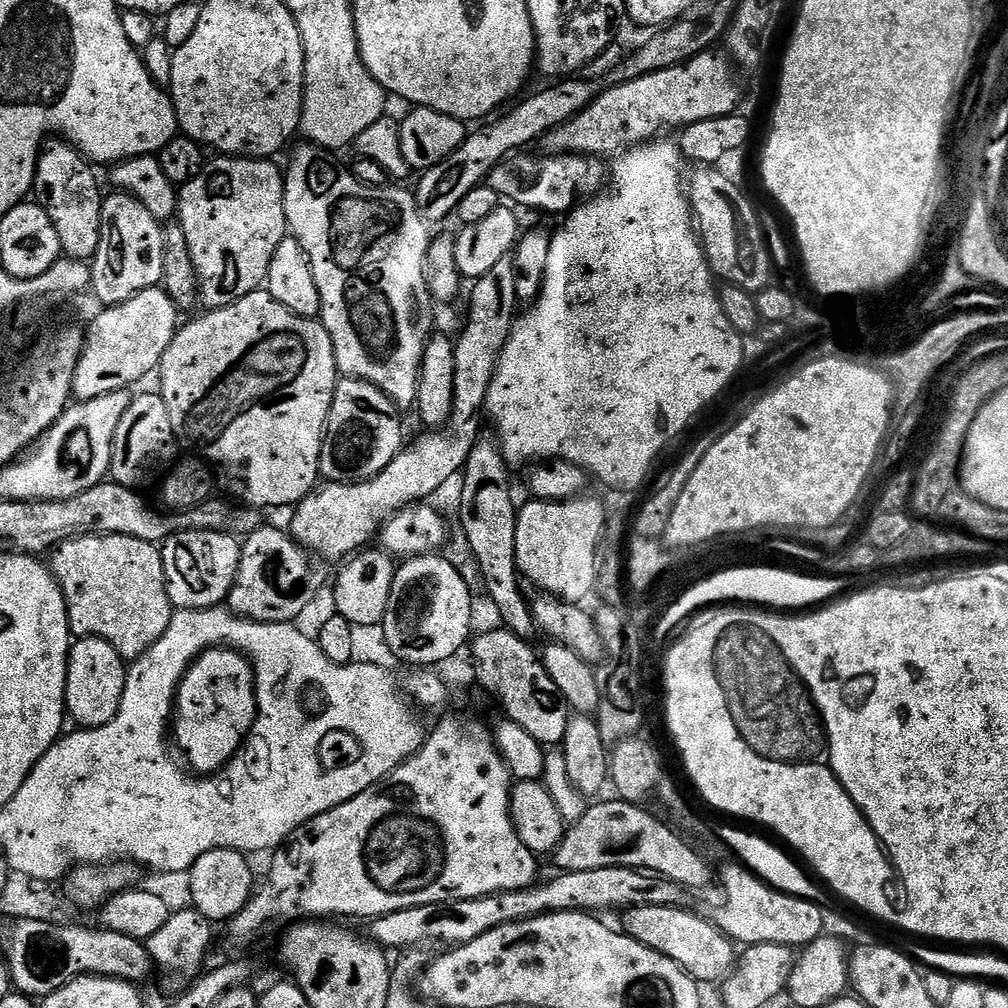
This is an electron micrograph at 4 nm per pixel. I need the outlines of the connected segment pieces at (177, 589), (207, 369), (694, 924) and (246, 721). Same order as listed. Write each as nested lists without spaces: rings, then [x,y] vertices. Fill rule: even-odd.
[[[185,530],[175,532],[173,536],[163,541],[164,573],[173,609],[215,608],[223,605],[238,574],[240,546],[241,541],[224,530],[218,532]]]
[[[266,290],[251,292],[230,306],[213,308],[203,314],[205,316],[190,321],[185,328],[183,325],[177,331],[176,336],[170,342],[170,346],[164,351],[164,357],[160,360],[158,369],[158,377],[160,376],[158,391],[166,402],[166,410],[170,414],[170,426],[174,430],[176,439],[183,447],[185,444],[192,451],[189,453],[207,461],[218,473],[218,476],[218,471],[220,471],[220,476],[224,479],[229,494],[237,496],[241,505],[257,510],[284,508],[287,504],[295,506],[313,492],[321,479],[320,451],[324,445],[324,433],[328,427],[328,415],[330,414],[332,399],[336,393],[338,379],[336,355],[330,334],[319,319],[311,316],[299,316],[290,310],[286,310],[286,306],[282,306],[282,302],[275,300]]]
[[[637,904],[627,909],[623,913],[626,935],[670,958],[701,985],[707,986],[715,980],[716,983],[723,981],[738,959],[737,945],[711,919],[703,920],[680,907],[671,904]]]
[[[208,649],[188,668],[177,688],[172,736],[188,753],[195,773],[219,772],[240,749],[256,720],[256,686],[251,661],[235,649]]]

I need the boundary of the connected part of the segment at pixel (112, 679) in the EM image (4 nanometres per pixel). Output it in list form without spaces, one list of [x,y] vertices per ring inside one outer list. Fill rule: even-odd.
[[[85,636],[71,645],[68,653],[68,685],[64,691],[67,715],[73,725],[80,728],[106,726],[122,702],[128,669],[126,662],[110,646],[110,642],[99,640],[97,636]]]

